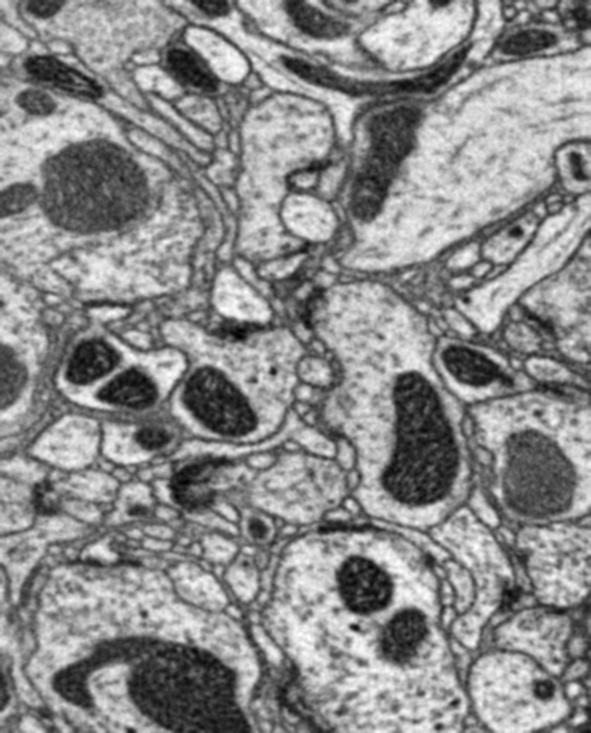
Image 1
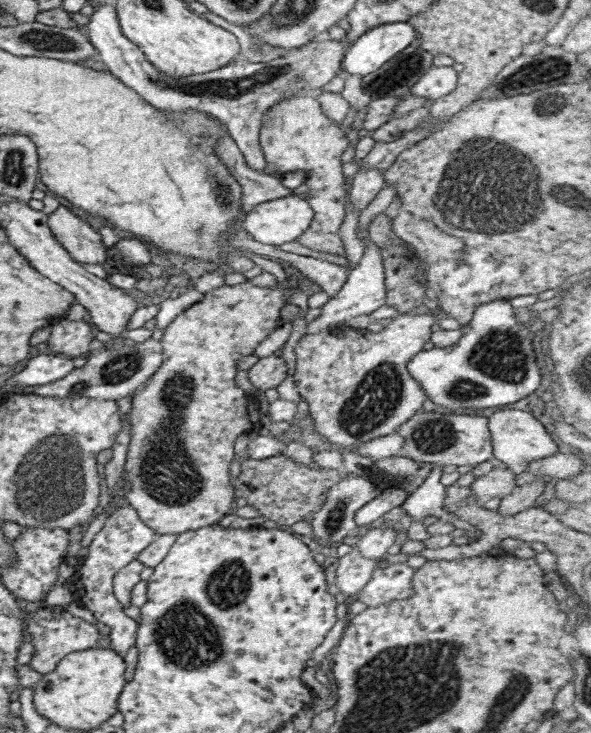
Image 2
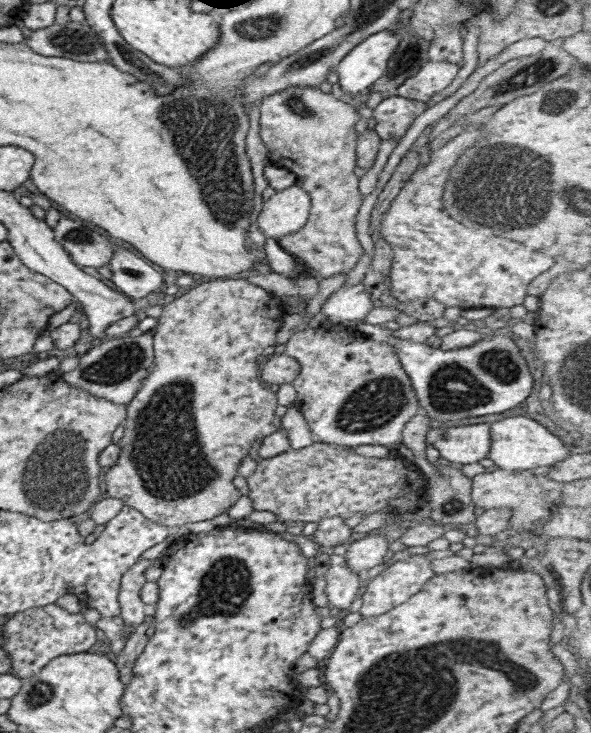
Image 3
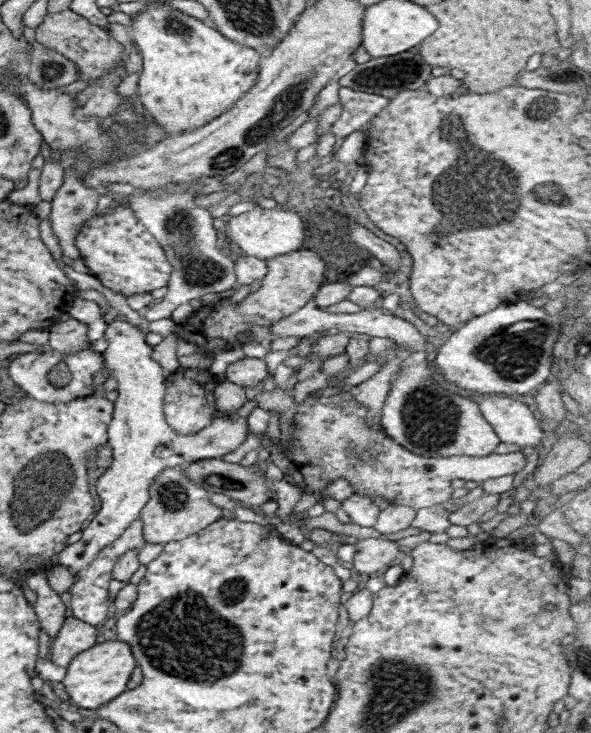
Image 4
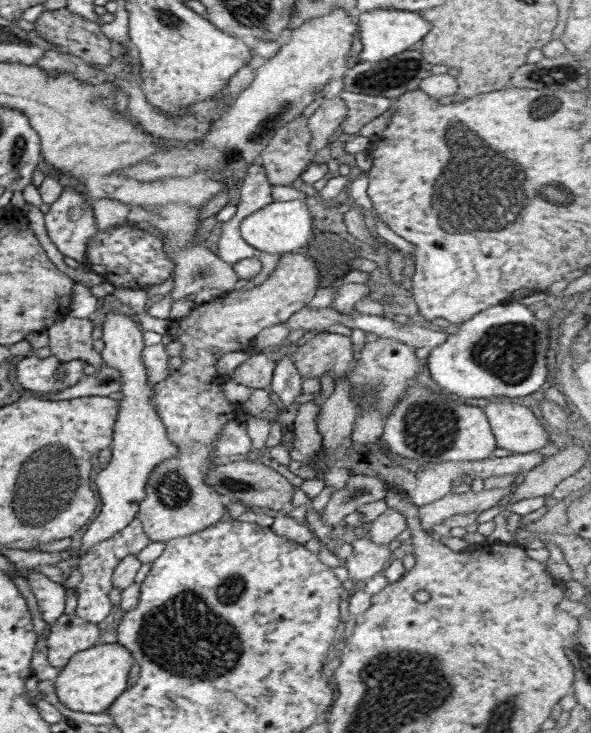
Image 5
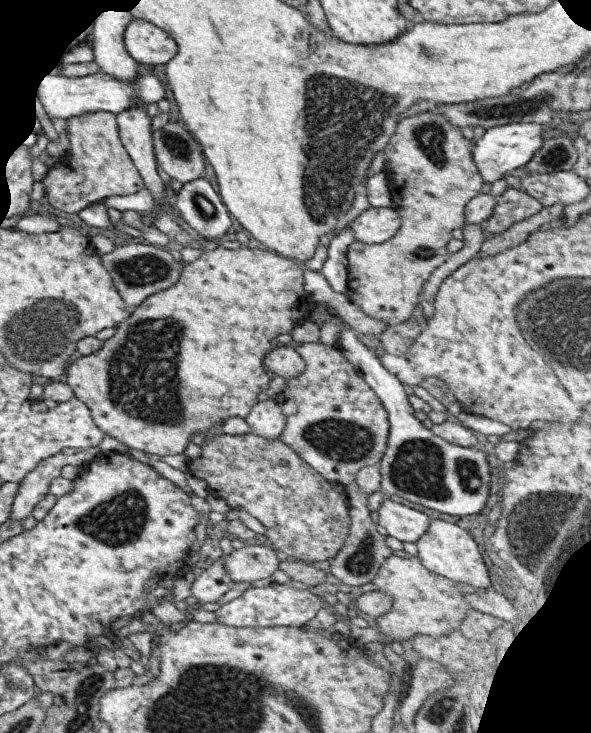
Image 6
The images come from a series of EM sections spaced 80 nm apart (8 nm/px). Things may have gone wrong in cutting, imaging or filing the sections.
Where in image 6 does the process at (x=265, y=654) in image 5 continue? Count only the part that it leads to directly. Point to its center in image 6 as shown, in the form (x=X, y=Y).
(x=112, y=546)

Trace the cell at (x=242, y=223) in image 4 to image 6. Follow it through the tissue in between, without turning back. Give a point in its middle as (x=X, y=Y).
(x=374, y=227)

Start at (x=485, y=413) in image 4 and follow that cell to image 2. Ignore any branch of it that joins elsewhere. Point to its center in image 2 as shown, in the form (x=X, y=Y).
(x=517, y=438)

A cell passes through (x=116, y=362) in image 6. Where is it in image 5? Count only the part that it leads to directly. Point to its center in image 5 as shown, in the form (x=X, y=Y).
(x=177, y=504)

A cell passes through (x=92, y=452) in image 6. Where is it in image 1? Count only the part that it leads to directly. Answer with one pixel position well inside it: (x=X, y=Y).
(x=463, y=582)

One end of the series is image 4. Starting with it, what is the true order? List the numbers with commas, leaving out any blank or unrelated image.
4, 5, 2, 1, 3, 6

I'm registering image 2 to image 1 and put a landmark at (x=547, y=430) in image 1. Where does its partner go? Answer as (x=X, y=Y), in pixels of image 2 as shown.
(x=43, y=430)

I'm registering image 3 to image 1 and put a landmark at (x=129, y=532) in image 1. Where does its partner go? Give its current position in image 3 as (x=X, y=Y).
(x=461, y=532)

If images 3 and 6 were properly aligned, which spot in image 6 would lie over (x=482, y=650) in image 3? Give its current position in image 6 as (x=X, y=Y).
(x=308, y=706)

